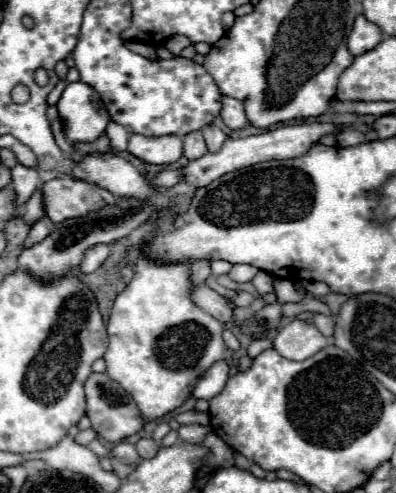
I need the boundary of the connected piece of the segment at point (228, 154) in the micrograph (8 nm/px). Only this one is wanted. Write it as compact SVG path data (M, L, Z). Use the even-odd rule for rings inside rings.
M302 122L302 124L288 124L288 126L280 126L276 130L268 130L268 132L262 132L258 136L248 136L248 138L238 138L238 140L232 140L228 138L222 146L222 150L218 154L212 154L208 152L206 156L194 160L194 162L188 162L182 170L184 170L184 176L186 176L186 182L188 184L194 184L194 186L208 186L210 182L214 182L216 178L232 172L232 170L240 170L240 168L246 168L246 166L252 166L256 162L268 162L268 160L288 160L288 158L296 158L296 156L302 156L306 154L312 144L318 144L324 136L332 134L336 136L340 130L346 130L346 128L354 128L354 130L362 130L362 126L336 126L336 124L328 124L328 122Z

